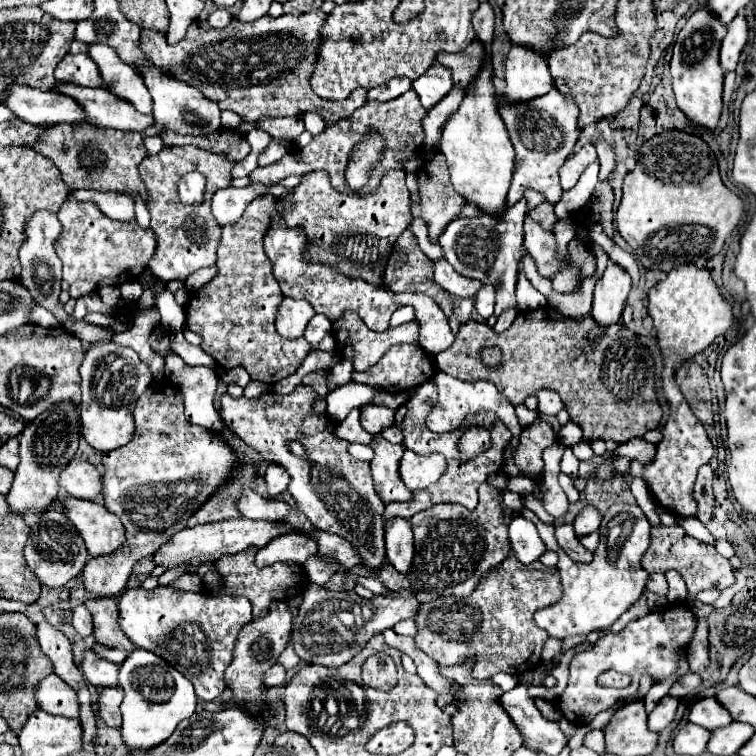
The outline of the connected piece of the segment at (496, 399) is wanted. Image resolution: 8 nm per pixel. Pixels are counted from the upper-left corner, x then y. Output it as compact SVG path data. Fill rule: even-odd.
M437 373L435 375L435 383L437 383L437 389L439 389L439 401L437 405L433 407L433 411L429 413L427 417L427 427L435 433L447 433L447 431L455 431L461 427L461 423L465 421L467 415L475 415L479 411L493 411L495 415L499 415L499 419L503 419L505 427L513 433L513 437L519 437L521 435L521 425L519 425L519 419L515 415L515 407L503 397L499 395L497 387L493 383L487 383L487 381L473 381L473 383L465 383L465 381L459 381L447 373Z

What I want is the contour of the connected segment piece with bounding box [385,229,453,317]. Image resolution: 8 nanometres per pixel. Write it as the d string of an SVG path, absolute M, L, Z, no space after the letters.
M405 229L395 241L385 269L385 283L393 291L441 291L441 309L447 309L447 317L453 313L453 299L435 283L433 261L419 249L411 229Z

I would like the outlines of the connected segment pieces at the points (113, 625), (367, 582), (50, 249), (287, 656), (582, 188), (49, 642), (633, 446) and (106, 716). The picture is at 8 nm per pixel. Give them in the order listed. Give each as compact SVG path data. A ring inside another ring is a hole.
M107 597L107 599L87 599L85 607L93 615L93 625L95 625L95 639L101 645L107 647L123 647L131 651L135 645L131 639L119 631L119 613L117 613L117 603Z
M357 577L355 579L355 583L357 585L363 585L363 587L367 587L369 591L373 591L375 595L381 595L381 593L385 593L385 587L379 583L379 579L375 579L375 577Z
M35 211L35 215L31 215L31 219L27 219L23 233L25 233L25 239L19 249L19 261L21 261L23 271L21 271L19 281L31 291L31 295L35 297L35 301L39 305L49 309L59 321L63 321L63 317L67 317L67 313L57 303L57 297L61 291L61 263L59 263L59 257L55 255L55 241L61 233L61 223L59 223L57 215L51 211Z
M289 637L289 643L287 643L285 651L281 653L279 663L281 663L285 669L293 669L299 661L301 661L301 659L299 659L299 655L295 655L295 651L293 651L293 647L291 647L291 637Z
M593 163L577 181L577 185L569 191L563 191L561 201L555 203L553 211L557 215L557 219L569 219L573 217L579 207L583 207L583 203L587 203L587 199L591 199L591 191L595 191L597 185L597 173L599 173L599 163Z
M45 619L41 623L37 623L37 639L39 639L41 651L51 659L55 673L77 691L79 703L81 703L83 741L91 743L95 739L95 717L91 711L89 687L83 679L83 673L79 671L79 667L73 661L73 651L71 651L69 639L57 627L47 623Z
M643 437L639 439L631 439L623 445L619 445L615 451L611 451L611 455L619 455L619 457L629 457L629 459L637 459L637 461L649 461L655 453L655 445L647 443Z
M107 687L101 689L99 695L99 715L109 727L121 727L121 711L119 705L123 701L123 689L121 687Z

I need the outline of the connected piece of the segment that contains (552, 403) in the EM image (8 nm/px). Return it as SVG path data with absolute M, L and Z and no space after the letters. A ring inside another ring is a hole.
M539 391L537 393L537 399L539 399L539 413L543 417L549 417L549 415L557 415L561 409L563 409L563 401L559 399L559 395L555 391Z

